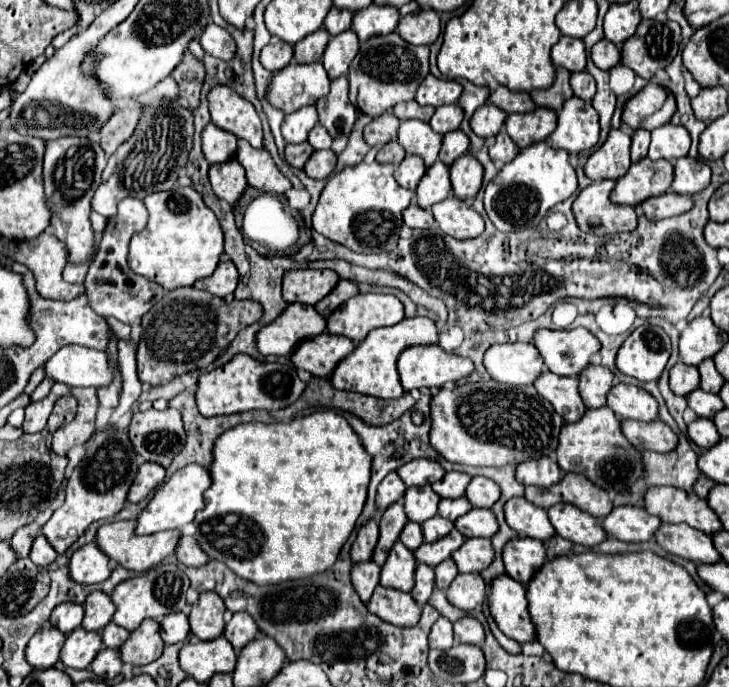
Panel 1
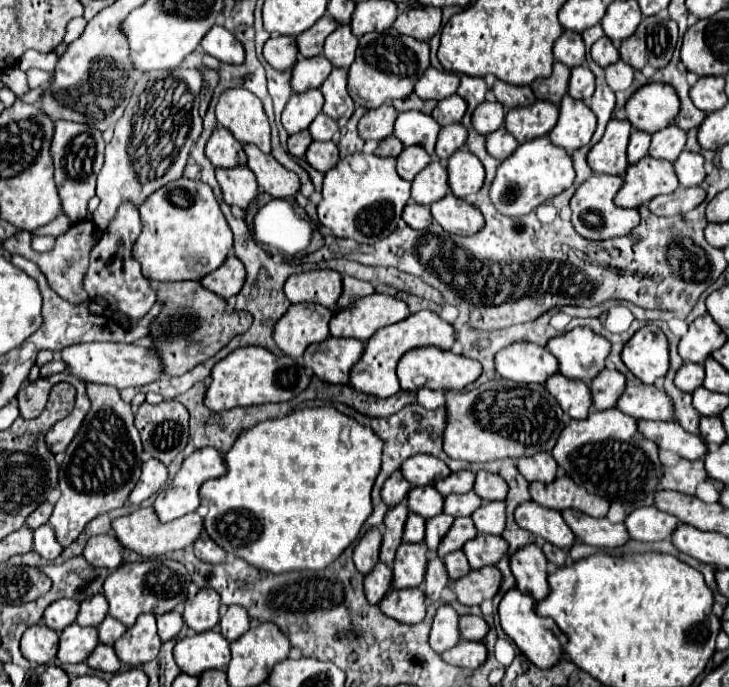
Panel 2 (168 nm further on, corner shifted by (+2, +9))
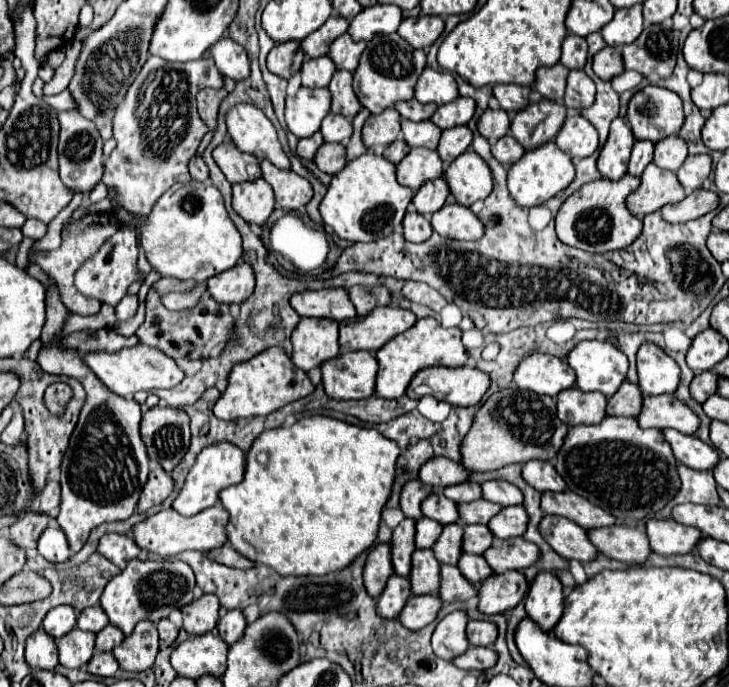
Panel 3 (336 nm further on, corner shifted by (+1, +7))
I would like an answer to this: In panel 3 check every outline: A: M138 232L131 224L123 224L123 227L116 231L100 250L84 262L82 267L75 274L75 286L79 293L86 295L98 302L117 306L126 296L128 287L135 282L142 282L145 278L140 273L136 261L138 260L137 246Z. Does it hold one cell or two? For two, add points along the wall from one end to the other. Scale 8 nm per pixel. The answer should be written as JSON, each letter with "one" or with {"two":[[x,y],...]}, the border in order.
{"A":"one"}

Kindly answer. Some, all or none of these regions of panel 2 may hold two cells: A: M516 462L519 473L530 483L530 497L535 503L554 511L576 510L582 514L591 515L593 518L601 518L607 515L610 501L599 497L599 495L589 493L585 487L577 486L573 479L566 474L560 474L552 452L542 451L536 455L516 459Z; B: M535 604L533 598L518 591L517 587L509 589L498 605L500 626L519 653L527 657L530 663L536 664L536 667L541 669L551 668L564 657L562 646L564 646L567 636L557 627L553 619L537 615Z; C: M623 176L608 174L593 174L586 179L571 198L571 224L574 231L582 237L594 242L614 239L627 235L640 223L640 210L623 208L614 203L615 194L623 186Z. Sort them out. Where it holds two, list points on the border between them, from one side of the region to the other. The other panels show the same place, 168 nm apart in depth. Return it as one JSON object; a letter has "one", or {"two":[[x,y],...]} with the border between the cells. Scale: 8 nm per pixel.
{"A":{"two":[[559,474],[550,482],[533,481],[530,484]]},"B":"one","C":"one"}

